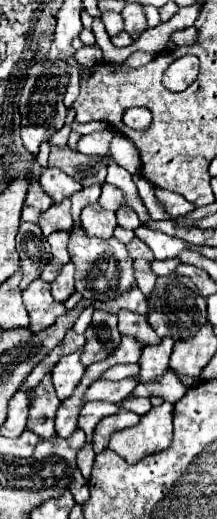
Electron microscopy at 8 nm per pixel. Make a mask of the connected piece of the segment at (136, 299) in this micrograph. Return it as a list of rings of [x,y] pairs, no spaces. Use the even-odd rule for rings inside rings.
[[[132,286],[124,294],[112,298],[112,300],[106,300],[106,302],[94,300],[94,308],[96,310],[106,310],[106,312],[112,312],[112,314],[118,314],[120,310],[130,310],[130,312],[136,312],[136,314],[142,314],[142,316],[148,314],[146,296],[140,294],[138,286]]]

